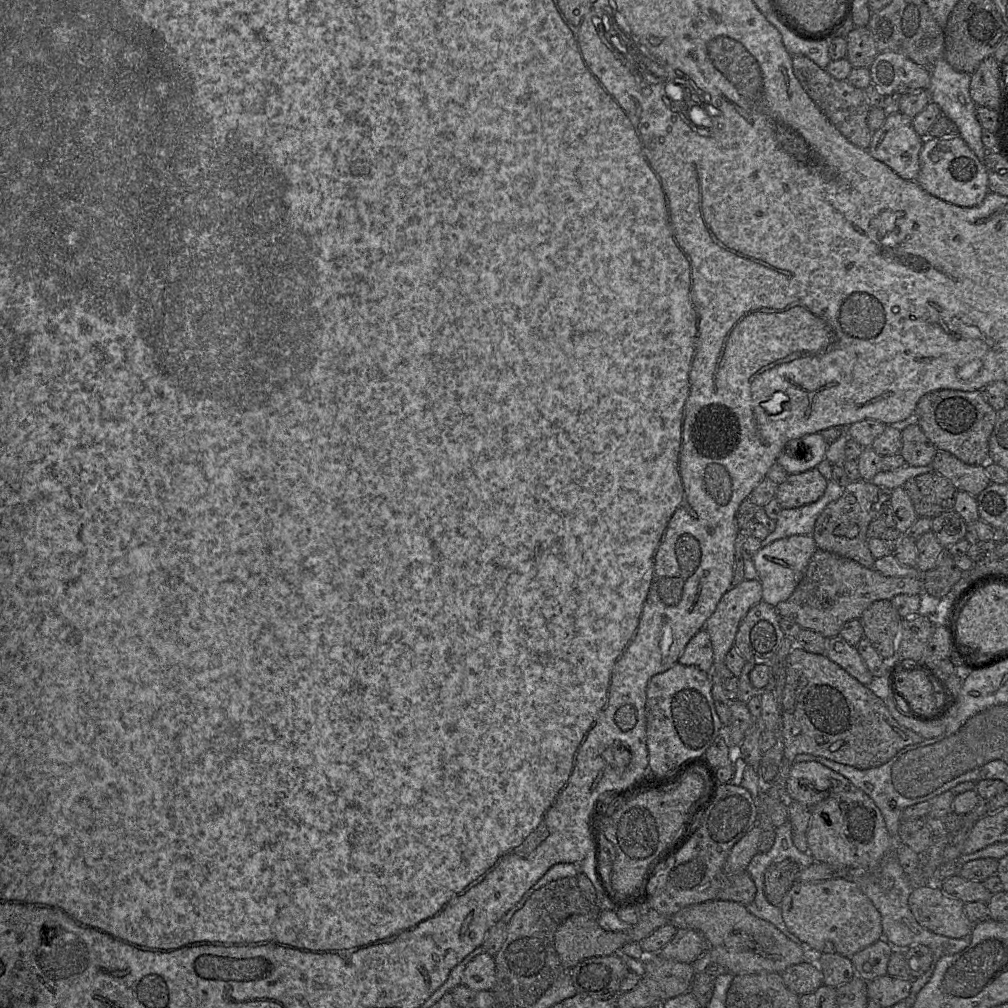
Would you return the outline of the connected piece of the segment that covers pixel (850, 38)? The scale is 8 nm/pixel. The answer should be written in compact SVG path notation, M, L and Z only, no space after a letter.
M855 27L846 37L846 59L854 68L869 68L879 53L870 30Z

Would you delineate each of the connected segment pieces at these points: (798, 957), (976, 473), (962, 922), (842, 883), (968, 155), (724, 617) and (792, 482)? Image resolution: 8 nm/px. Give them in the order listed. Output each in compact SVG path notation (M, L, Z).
M711 900L681 909L670 918L676 929L693 929L700 932L708 943L708 951L724 969L733 975L782 973L789 966L808 961L808 951L787 938L772 923L751 914L745 905L725 900Z
M945 450L936 451L931 467L948 478L958 491L977 497L990 483L984 465L970 465Z
M935 883L914 887L908 905L923 928L941 936L967 938L976 925L967 919L965 903L947 896Z
M850 879L796 882L783 897L780 909L789 931L817 952L836 952L851 958L883 939L880 913Z
M959 135L924 138L916 182L930 195L961 207L978 205L989 193L987 170L983 162Z
M744 579L723 594L703 625L712 644L714 665L724 663L726 654L733 647L739 622L760 601L762 586L758 579Z
M816 469L789 474L777 486L775 499L782 509L798 508L817 501L825 492L827 480Z

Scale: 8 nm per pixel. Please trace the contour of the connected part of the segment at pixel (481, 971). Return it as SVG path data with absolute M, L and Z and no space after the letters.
M482 953L470 961L463 973L462 984L470 989L492 991L496 984L496 964L489 953Z

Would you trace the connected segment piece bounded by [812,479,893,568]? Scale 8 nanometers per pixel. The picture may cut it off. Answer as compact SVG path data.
M863 479L851 481L844 487L842 495L827 504L817 517L812 532L817 548L874 568L876 559L868 546L868 526L889 507L892 490Z

